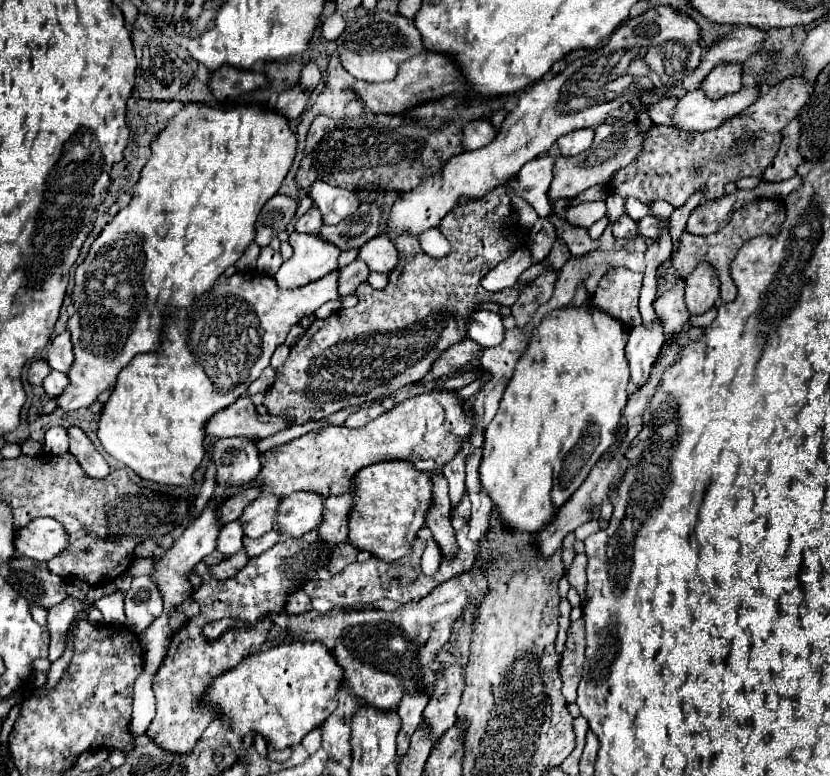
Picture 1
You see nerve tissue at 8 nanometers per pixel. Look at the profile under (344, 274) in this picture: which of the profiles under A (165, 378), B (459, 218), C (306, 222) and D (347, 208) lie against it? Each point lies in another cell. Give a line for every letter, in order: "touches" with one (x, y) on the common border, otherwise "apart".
A: touches (337, 283)
B: touches (359, 284)
C: apart
D: apart

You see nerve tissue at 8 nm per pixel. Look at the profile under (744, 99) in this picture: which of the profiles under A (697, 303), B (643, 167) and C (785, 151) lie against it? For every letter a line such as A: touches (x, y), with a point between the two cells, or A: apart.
A: apart
B: touches (702, 132)
C: apart

